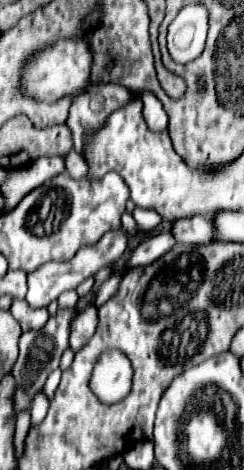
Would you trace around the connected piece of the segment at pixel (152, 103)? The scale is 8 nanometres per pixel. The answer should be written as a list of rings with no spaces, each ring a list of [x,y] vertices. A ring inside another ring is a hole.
[[[142,92],[142,102],[144,102],[144,120],[150,130],[166,130],[168,128],[168,114],[162,108],[162,102],[150,94]]]

